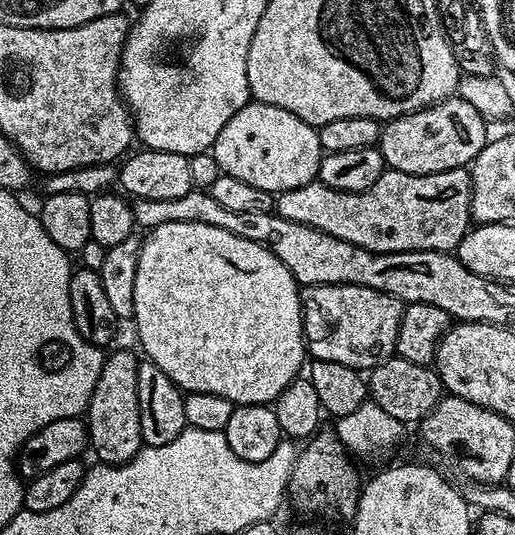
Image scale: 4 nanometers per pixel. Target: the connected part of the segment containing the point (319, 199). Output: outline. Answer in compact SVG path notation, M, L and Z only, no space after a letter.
M466 168L450 169L429 175L413 175L402 173L396 169L387 169L365 191L337 191L318 179L305 183L305 187L293 187L289 191L278 194L273 201L274 212L285 219L293 219L293 223L305 223L305 227L313 227L317 231L325 231L325 235L333 235L333 239L345 239L345 243L353 243L357 247L365 247L365 251L374 253L416 253L417 251L437 251L446 253L458 250L461 239L467 234L472 224L470 213L471 175Z

